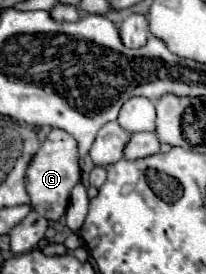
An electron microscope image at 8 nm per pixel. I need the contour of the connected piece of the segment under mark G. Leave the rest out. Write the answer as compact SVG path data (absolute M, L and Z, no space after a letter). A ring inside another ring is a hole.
M54 128L46 136L40 150L32 158L32 162L26 170L26 190L30 194L32 208L38 214L44 214L44 218L58 220L60 216L64 216L64 212L68 208L68 202L70 202L70 192L82 180L82 170L80 170L78 160L80 160L80 156L78 156L76 140L60 128Z

